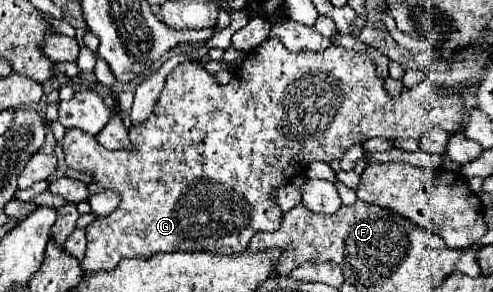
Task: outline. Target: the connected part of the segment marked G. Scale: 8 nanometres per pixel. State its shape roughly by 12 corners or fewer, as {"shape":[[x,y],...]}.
{"shape":[[269,37],[227,85],[177,65],[137,153],[67,131],[119,207],[85,273],[239,255],[271,191],[371,137],[461,130],[464,95]]}

